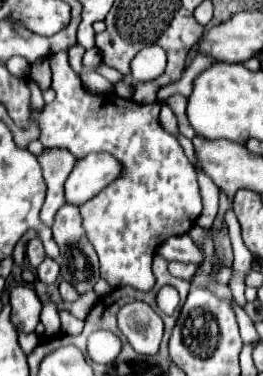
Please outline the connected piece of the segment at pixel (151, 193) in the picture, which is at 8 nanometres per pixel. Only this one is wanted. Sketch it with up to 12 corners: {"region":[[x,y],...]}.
{"region":[[50,56],[38,124],[76,158],[122,172],[80,206],[112,288],[202,212],[196,170],[160,104],[88,92]]}

